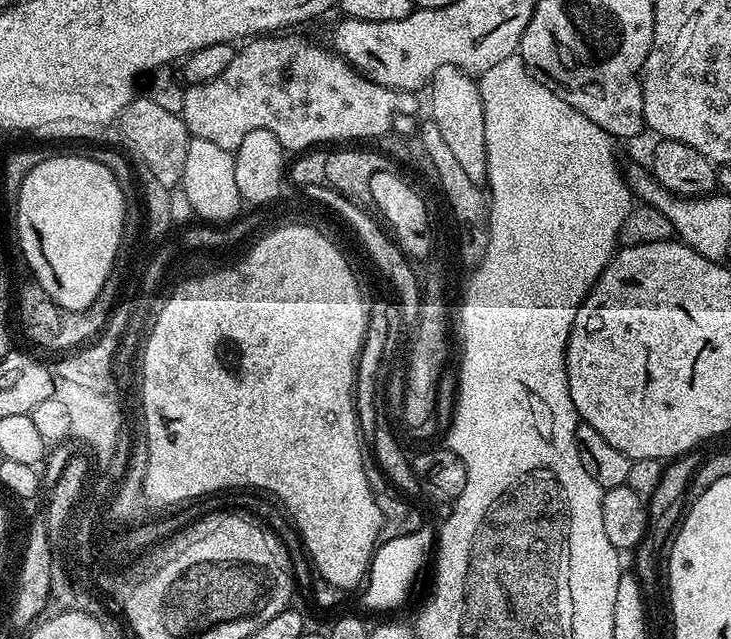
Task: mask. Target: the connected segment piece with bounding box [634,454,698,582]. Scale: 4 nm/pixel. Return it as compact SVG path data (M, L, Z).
M692 454L675 457L663 469L657 489L652 492L651 496L647 497L648 529L642 542L634 549L634 555L636 555L634 575L641 582L647 582L647 580L663 581L665 579L668 554L672 551L672 541L676 538L680 521L686 515L686 501L690 496L692 477L695 476L698 467L698 460L695 460L694 457L695 455Z

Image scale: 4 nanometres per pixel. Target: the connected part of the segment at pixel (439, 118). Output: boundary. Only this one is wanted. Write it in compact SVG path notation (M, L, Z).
M444 64L438 70L434 70L430 81L431 88L431 120L438 126L447 148L462 165L462 171L470 174L474 183L483 185L487 181L488 171L486 170L486 122L479 83L461 68Z

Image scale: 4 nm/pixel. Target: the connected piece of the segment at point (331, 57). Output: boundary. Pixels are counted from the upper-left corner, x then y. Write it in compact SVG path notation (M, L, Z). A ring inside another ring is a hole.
M265 34L259 38L252 38L243 45L244 48L235 53L233 61L230 62L226 70L222 74L218 74L216 78L201 84L189 84L184 89L184 125L188 128L189 137L197 140L205 140L206 142L215 142L216 145L222 146L222 150L235 154L238 146L242 146L242 138L246 138L246 134L250 134L250 130L270 130L270 134L274 134L274 138L278 138L278 142L293 154L303 153L305 150L315 149L317 146L331 145L331 140L372 140L375 136L389 135L392 132L392 119L396 113L404 110L412 110L416 104L417 97L412 94L404 94L397 92L394 88L387 88L373 80L367 80L355 68L351 68L344 61L342 56L337 56L331 47L320 44L311 44L308 40L303 40L300 36L292 36L296 34Z

